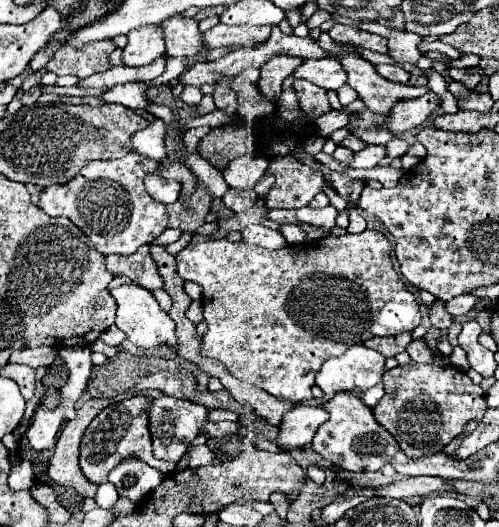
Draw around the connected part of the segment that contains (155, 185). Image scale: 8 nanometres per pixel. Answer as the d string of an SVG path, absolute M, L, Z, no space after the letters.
M162 163L158 165L158 169L154 173L146 175L146 191L154 197L154 201L170 205L174 201L178 201L178 195L182 191L182 183L180 181L166 181L162 177Z

